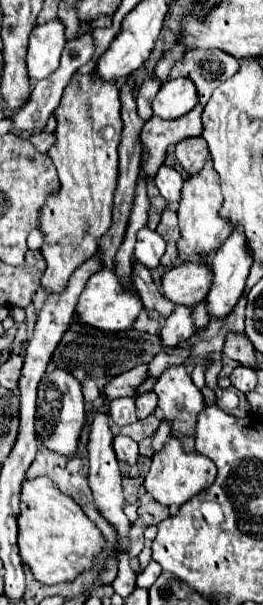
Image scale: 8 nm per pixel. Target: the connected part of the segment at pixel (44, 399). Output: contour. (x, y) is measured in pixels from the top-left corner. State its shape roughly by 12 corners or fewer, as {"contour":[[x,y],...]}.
{"contour":[[55,367],[39,383],[37,437],[73,455],[85,425],[81,383]]}

